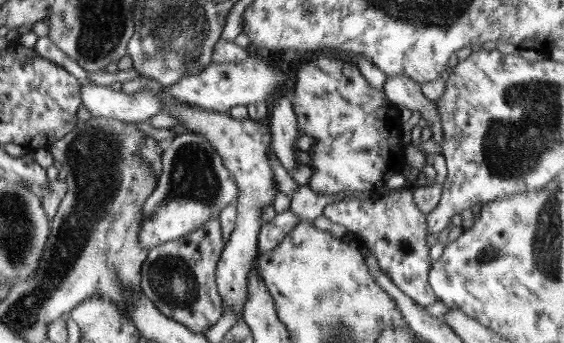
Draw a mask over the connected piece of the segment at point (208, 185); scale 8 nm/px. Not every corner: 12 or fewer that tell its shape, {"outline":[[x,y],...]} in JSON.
{"outline":[[178,134],[140,207],[152,250],[220,219],[238,185],[216,148]]}

